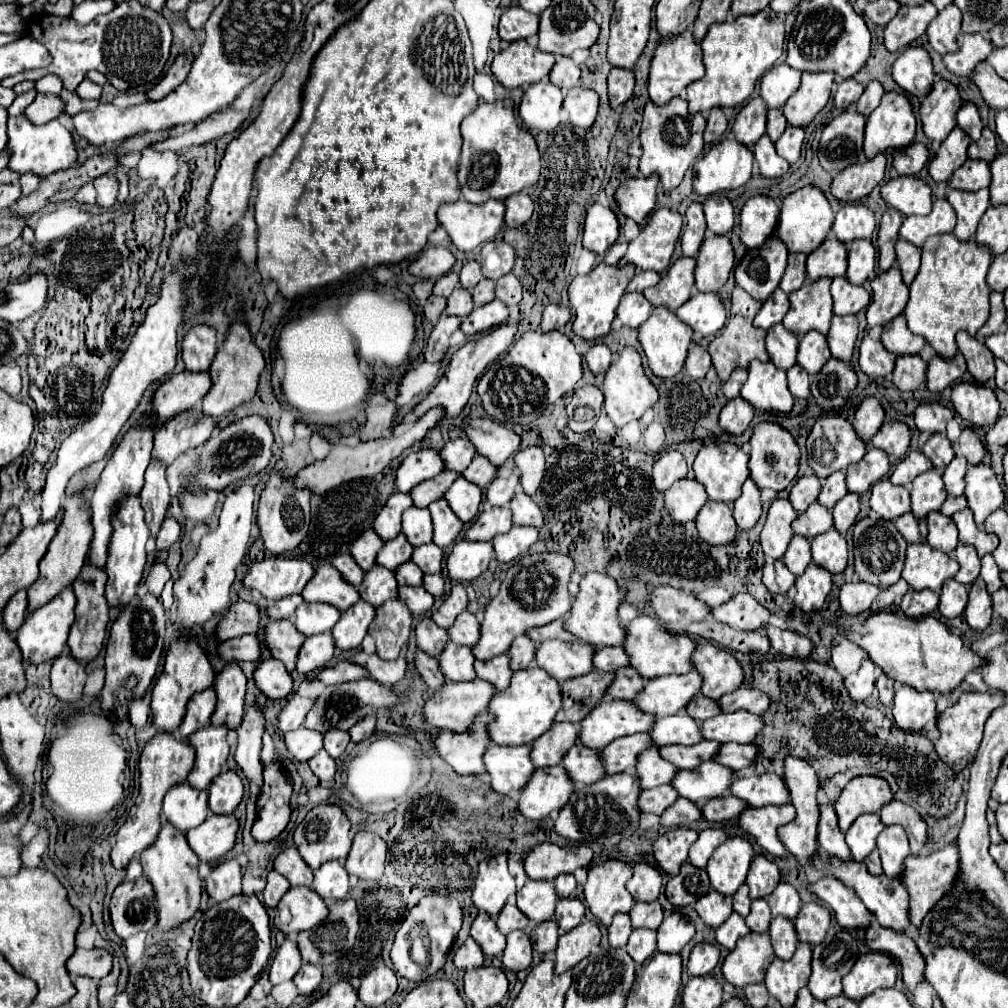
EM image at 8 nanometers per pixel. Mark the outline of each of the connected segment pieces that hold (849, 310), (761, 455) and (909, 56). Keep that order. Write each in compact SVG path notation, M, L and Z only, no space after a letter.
M846 277L832 279L834 315L856 315L870 303L870 295L864 287L848 283Z
M758 423L750 437L750 477L752 481L764 489L770 487L774 491L786 489L798 473L800 449L794 437L776 423Z
M908 47L896 61L892 69L894 81L908 93L918 99L926 97L932 91L934 71L932 61L926 49Z

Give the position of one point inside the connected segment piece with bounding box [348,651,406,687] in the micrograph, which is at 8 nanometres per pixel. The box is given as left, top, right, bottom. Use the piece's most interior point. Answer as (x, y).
(387, 673)

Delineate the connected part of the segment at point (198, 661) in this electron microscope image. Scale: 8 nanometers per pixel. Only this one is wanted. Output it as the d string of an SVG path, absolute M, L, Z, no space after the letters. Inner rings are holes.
M172 643L166 653L162 675L152 687L152 725L158 733L174 733L186 715L186 703L198 691L208 689L214 683L214 669L198 643Z

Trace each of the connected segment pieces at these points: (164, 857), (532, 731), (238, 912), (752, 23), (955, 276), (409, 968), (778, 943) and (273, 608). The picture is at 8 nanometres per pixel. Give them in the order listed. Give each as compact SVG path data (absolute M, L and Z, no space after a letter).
M166 823L160 829L160 835L144 855L140 855L140 863L144 869L146 879L152 883L156 891L156 901L158 901L158 921L156 929L160 933L172 931L180 927L182 923L190 921L198 909L200 909L200 895L202 895L202 881L198 877L198 865L200 861L196 859L194 851L188 847L186 837L180 835L174 827L168 827Z
M528 667L512 673L510 685L506 691L500 691L488 703L488 709L494 713L494 721L488 723L488 737L496 745L530 745L538 739L554 721L556 711L560 709L560 683L552 679L540 667Z
M238 895L224 903L210 907L200 921L196 923L192 937L192 949L188 953L188 975L190 985L196 997L200 997L210 1007L236 1007L248 991L254 987L260 971L266 967L268 957L272 953L270 945L270 927L268 927L268 913L264 905L252 895Z
M764 9L732 23L714 23L702 41L702 51L706 75L686 87L688 111L706 115L712 107L738 107L752 95L756 81L784 53L784 21L774 11Z
M952 233L932 237L922 245L922 267L910 285L904 315L908 329L914 335L922 335L942 359L956 357L958 347L954 337L958 331L964 329L974 337L990 315L990 291L986 285L990 261L988 249L976 245L976 241L962 243Z
M430 895L424 897L412 911L408 913L408 919L398 929L394 947L392 947L392 963L394 971L414 983L422 983L430 979L436 971L440 971L446 963L446 955L462 927L462 909L456 899L452 897L440 897Z
M774 917L772 923L770 923L768 933L772 937L772 947L776 951L776 957L780 957L784 961L790 959L796 951L796 945L798 945L792 921L784 919L784 917Z
M290 595L290 597L284 597L284 599L268 605L268 611L266 613L268 613L270 619L288 619L288 621L294 621L296 619L294 611L296 611L296 607L302 601L304 601L302 595Z

